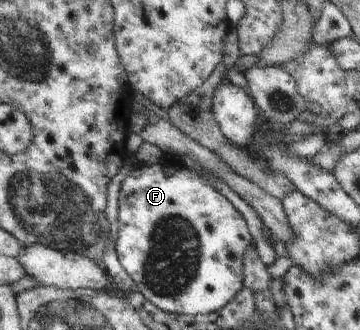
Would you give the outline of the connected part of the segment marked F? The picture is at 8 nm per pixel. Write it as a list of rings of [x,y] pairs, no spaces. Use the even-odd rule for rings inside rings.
[[[164,157],[156,165],[140,164],[123,179],[119,190],[120,237],[115,251],[119,263],[156,307],[171,314],[211,314],[232,301],[244,288],[242,261],[252,237],[242,213],[181,161]]]

